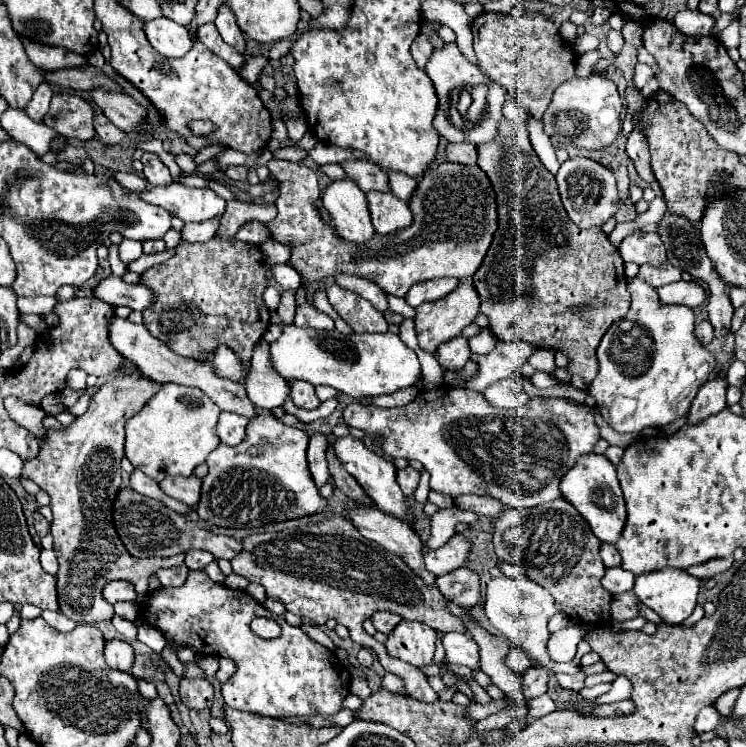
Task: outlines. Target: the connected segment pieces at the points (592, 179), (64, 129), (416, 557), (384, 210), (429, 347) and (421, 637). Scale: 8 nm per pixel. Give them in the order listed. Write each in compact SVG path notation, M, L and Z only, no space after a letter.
M571 158L559 168L555 178L559 184L559 194L561 194L563 206L569 214L569 218L577 226L581 226L581 228L601 226L617 212L619 194L617 194L617 186L615 186L615 176L607 166L603 166L591 158Z
M55 94L51 100L51 108L47 116L43 118L45 126L53 128L55 132L77 138L77 140L89 140L95 136L95 126L93 126L95 110L93 106L77 96L77 94Z
M353 508L353 510L349 510L349 518L365 538L381 544L385 550L397 554L399 558L405 558L403 562L427 586L437 586L435 584L437 576L425 568L425 560L423 560L423 552L421 552L423 544L421 544L417 532L409 524L405 524L393 516L389 518L387 514L383 514L377 508Z
M367 192L369 212L377 234L391 234L413 224L413 212L391 192Z
M459 282L459 286L453 290L453 294L447 294L445 298L439 298L435 302L425 302L417 308L415 316L415 330L419 338L419 346L431 354L435 354L437 346L457 338L465 326L469 326L475 316L479 314L479 294L471 282Z
M403 620L385 642L387 654L399 660L405 660L413 666L429 666L433 664L437 632L423 622Z

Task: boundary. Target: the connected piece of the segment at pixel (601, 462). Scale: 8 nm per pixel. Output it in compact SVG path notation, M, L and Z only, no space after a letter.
M589 452L577 460L577 464L561 478L559 484L561 496L579 510L579 514L589 522L593 534L601 542L617 542L623 526L625 526L625 502L623 492L619 488L619 480L615 476L615 466L601 454Z

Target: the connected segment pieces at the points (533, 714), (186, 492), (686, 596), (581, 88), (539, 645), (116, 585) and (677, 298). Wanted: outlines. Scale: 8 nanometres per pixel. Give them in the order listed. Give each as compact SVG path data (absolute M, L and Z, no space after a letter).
M543 694L539 698L529 698L527 700L527 708L529 708L529 718L533 718L533 720L537 720L541 716L547 716L553 710L557 710L555 702L547 694Z
M169 476L159 486L167 496L171 496L171 498L187 504L187 506L197 506L199 504L201 480L197 476L189 476L189 478Z
M669 568L669 570L659 570L659 572L645 572L641 576L635 578L635 596L649 606L651 610L655 610L663 622L667 624L683 624L685 618L689 618L697 606L697 594L699 594L699 586L701 582L687 574L685 570L679 568Z
M591 74L587 78L571 78L553 94L551 106L543 114L545 132L559 146L577 146L583 150L603 150L611 146L621 132L621 96L611 78Z
M499 576L493 578L487 584L485 590L485 614L491 624L499 632L503 632L509 640L519 640L519 646L523 646L529 654L531 660L537 660L541 664L549 662L547 656L547 640L549 640L549 630L547 630L547 620L557 612L553 596L549 596L539 584L529 580L527 576L523 578L507 578Z
M113 580L113 582L109 582L109 584L105 586L103 596L105 596L105 600L111 602L111 604L121 602L121 600L131 600L131 602L133 602L135 596L137 596L137 592L135 592L135 588L133 588L131 582Z
M679 280L679 282L657 288L657 292L659 292L661 302L665 302L665 304L685 304L689 308L699 308L709 300L707 288L697 280L691 280L691 282Z

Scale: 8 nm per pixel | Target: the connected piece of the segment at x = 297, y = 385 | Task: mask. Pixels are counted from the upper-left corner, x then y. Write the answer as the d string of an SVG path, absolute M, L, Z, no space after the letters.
M291 382L291 400L295 406L307 410L313 410L321 404L315 396L315 388L309 386L309 382Z

